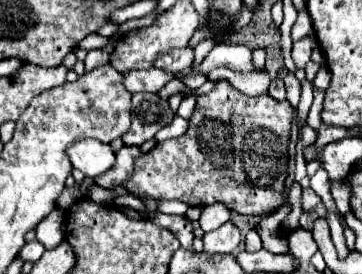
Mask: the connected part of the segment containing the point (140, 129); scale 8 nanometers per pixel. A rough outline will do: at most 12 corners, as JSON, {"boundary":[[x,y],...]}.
{"boundary":[[152,92],[132,96],[126,146],[152,140],[174,120],[168,100]]}

